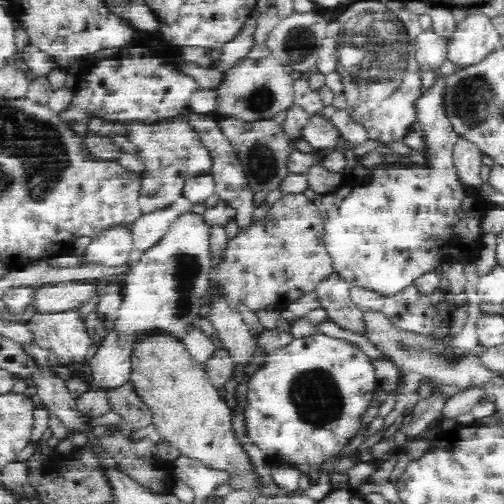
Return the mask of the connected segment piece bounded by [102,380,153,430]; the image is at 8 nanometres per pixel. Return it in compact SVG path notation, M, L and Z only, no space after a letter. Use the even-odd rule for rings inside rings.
M131 380L116 388L102 389L106 391L111 410L124 417L136 430L142 430L149 424L153 424L150 407L142 401Z

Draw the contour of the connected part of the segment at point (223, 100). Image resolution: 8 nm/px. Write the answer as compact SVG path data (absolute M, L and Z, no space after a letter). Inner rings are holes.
M274 56L264 58L242 58L238 64L228 69L222 78L219 88L217 111L222 116L234 117L244 122L272 120L276 114L293 106L295 80L284 69L282 62Z

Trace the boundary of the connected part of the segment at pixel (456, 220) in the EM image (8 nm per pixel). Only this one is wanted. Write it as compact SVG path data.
M436 72L432 86L416 98L415 109L424 138L430 147L430 167L405 167L398 164L387 164L372 169L374 176L367 183L351 181L342 188L329 194L318 194L313 200L318 207L323 222L323 239L326 250L334 261L334 269L351 285L372 288L380 293L392 294L412 284L425 272L434 270L444 254L459 258L462 255L474 254L481 240L477 223L488 205L481 199L475 200L466 195L460 185L452 161L453 146L458 133L446 115L445 99L448 91L447 77Z

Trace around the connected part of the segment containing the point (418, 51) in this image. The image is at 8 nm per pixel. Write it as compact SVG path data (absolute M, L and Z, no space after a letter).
M422 30L415 40L415 56L419 65L435 71L447 59L448 42L433 30Z

